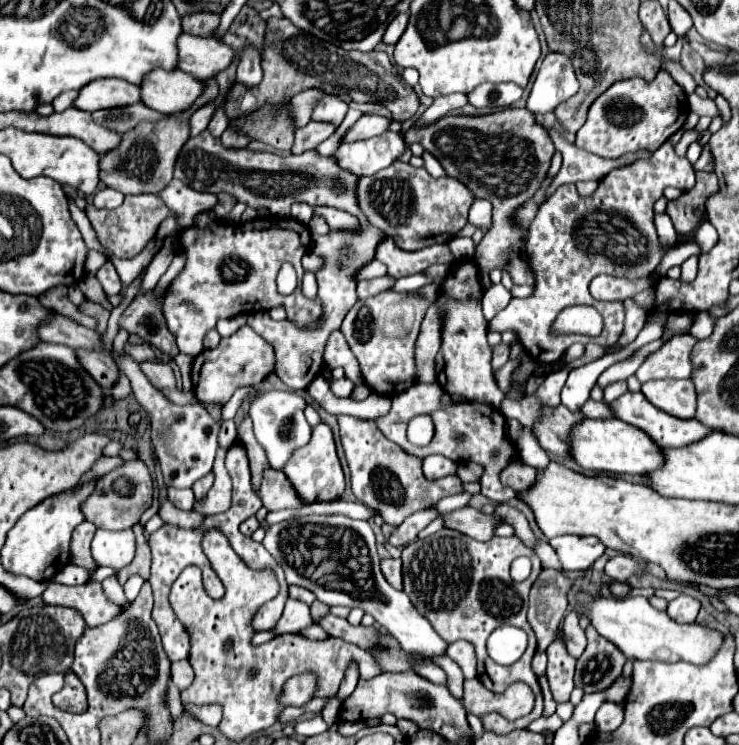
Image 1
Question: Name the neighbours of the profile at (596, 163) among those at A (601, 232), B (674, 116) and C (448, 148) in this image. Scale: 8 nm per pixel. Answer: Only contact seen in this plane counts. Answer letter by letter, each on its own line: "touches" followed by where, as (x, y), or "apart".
A: touches (559, 186)
B: touches (596, 154)
C: touches (551, 137)

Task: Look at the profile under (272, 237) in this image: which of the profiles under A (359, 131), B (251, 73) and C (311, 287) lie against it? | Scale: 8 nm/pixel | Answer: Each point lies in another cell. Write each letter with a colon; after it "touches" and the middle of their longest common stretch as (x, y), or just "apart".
A: apart
B: apart
C: touches (302, 291)

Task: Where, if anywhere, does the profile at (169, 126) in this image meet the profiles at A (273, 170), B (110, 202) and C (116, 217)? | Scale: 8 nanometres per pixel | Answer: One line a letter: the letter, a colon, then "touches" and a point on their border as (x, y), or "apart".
A: touches (178, 156)
B: touches (116, 190)
C: touches (141, 194)

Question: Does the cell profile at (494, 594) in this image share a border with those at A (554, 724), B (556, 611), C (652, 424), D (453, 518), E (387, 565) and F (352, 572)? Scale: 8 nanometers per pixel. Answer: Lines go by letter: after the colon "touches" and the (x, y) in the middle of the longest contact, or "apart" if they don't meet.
A: touches (533, 720)
B: touches (527, 611)
C: apart
D: touches (468, 535)
E: touches (401, 574)
F: touches (424, 617)

